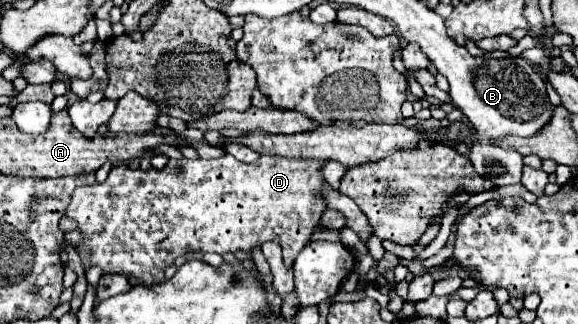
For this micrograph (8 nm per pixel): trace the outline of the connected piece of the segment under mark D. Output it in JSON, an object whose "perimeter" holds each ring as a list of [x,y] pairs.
{"perimeter":[[[226,154],[218,160],[202,160],[202,158],[198,158],[198,160],[186,160],[186,158],[172,160],[170,158],[166,168],[160,170],[160,172],[154,170],[154,168],[144,172],[140,168],[130,170],[128,166],[116,166],[116,168],[110,170],[106,182],[92,184],[92,186],[80,186],[78,190],[74,190],[72,200],[66,208],[66,216],[72,218],[78,224],[76,230],[82,234],[82,242],[76,246],[76,250],[78,250],[78,256],[82,258],[84,270],[88,270],[90,266],[98,266],[98,268],[102,268],[102,274],[122,274],[128,280],[138,278],[142,282],[142,286],[154,286],[154,284],[162,282],[166,266],[170,266],[178,256],[184,256],[188,252],[202,252],[202,254],[206,254],[206,252],[216,252],[216,254],[244,252],[244,254],[252,254],[252,250],[256,246],[262,246],[264,242],[278,242],[282,246],[284,266],[292,268],[296,256],[310,242],[312,232],[318,228],[320,212],[326,210],[326,206],[322,206],[322,196],[320,196],[320,190],[322,190],[322,184],[324,184],[324,178],[320,174],[320,166],[322,166],[322,160],[288,160],[288,158],[278,158],[278,156],[260,156],[252,164],[242,164],[230,154]]]}

